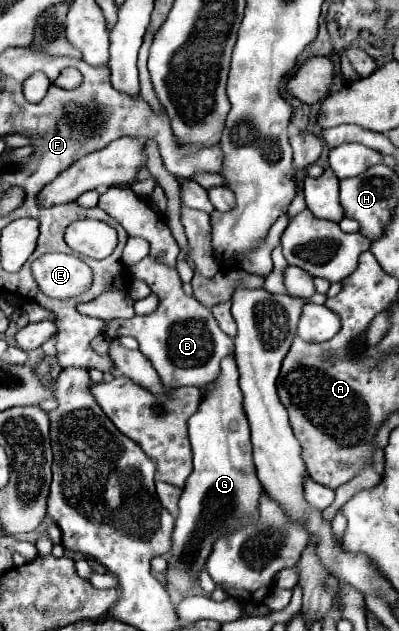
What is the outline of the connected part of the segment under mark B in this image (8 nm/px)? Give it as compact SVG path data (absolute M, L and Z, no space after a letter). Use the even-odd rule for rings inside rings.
M150 256L140 260L130 268L134 278L144 280L152 292L158 296L158 308L146 316L134 316L130 320L114 319L106 322L105 335L110 338L122 334L134 336L140 342L140 352L152 362L156 368L160 382L166 388L180 386L196 386L204 388L220 374L220 360L234 352L234 342L228 338L220 326L216 324L212 312L200 304L194 296L184 294L180 276L176 268L168 268L164 264L156 264ZM118 321L124 325L118 326Z

